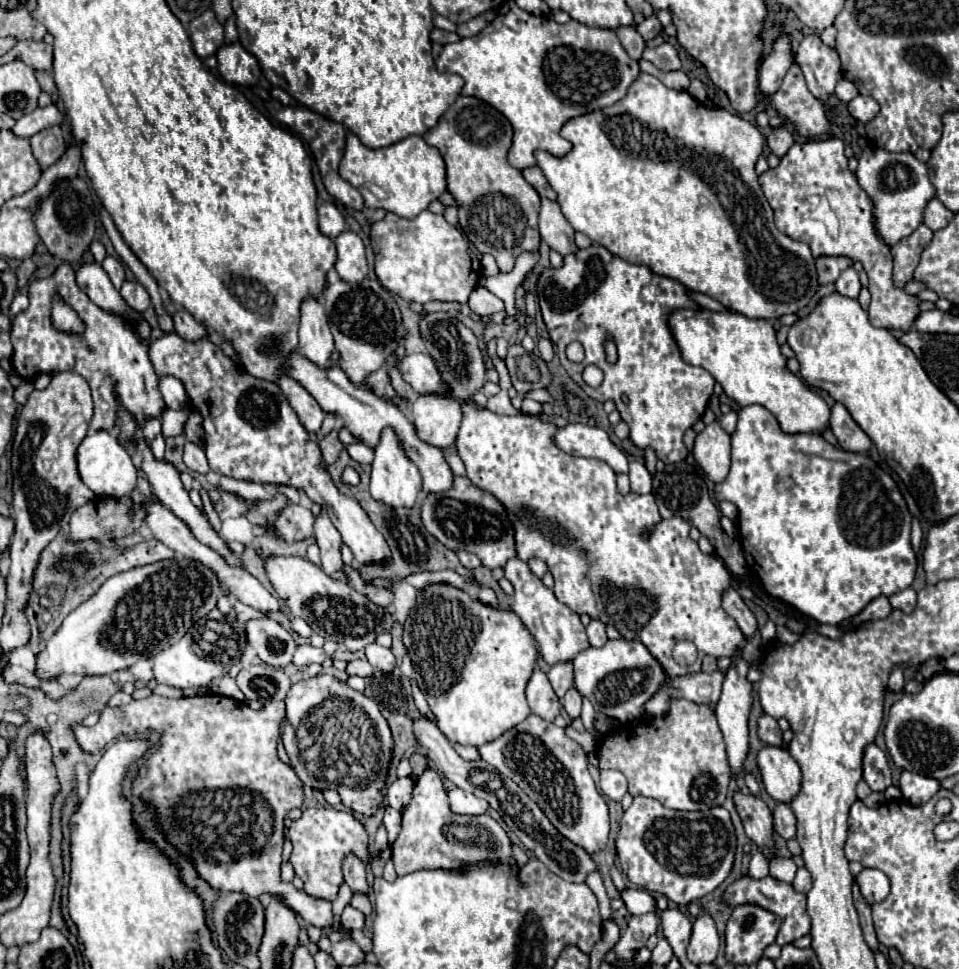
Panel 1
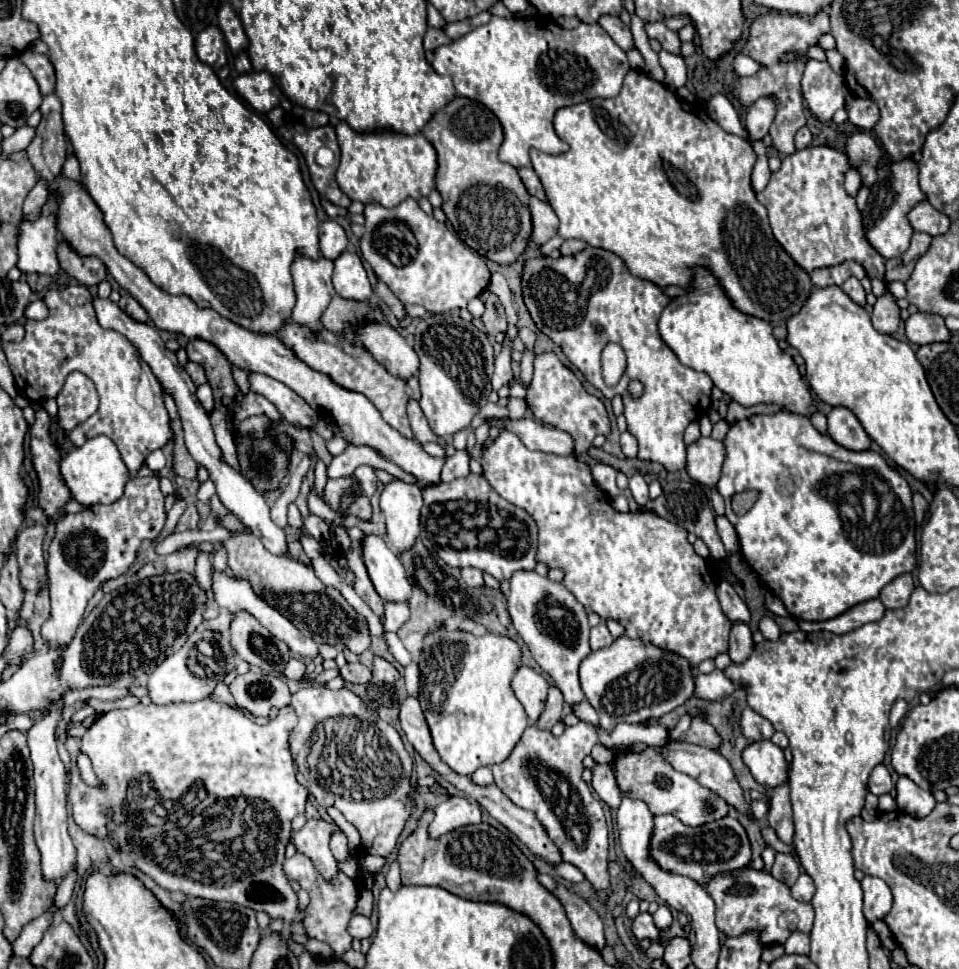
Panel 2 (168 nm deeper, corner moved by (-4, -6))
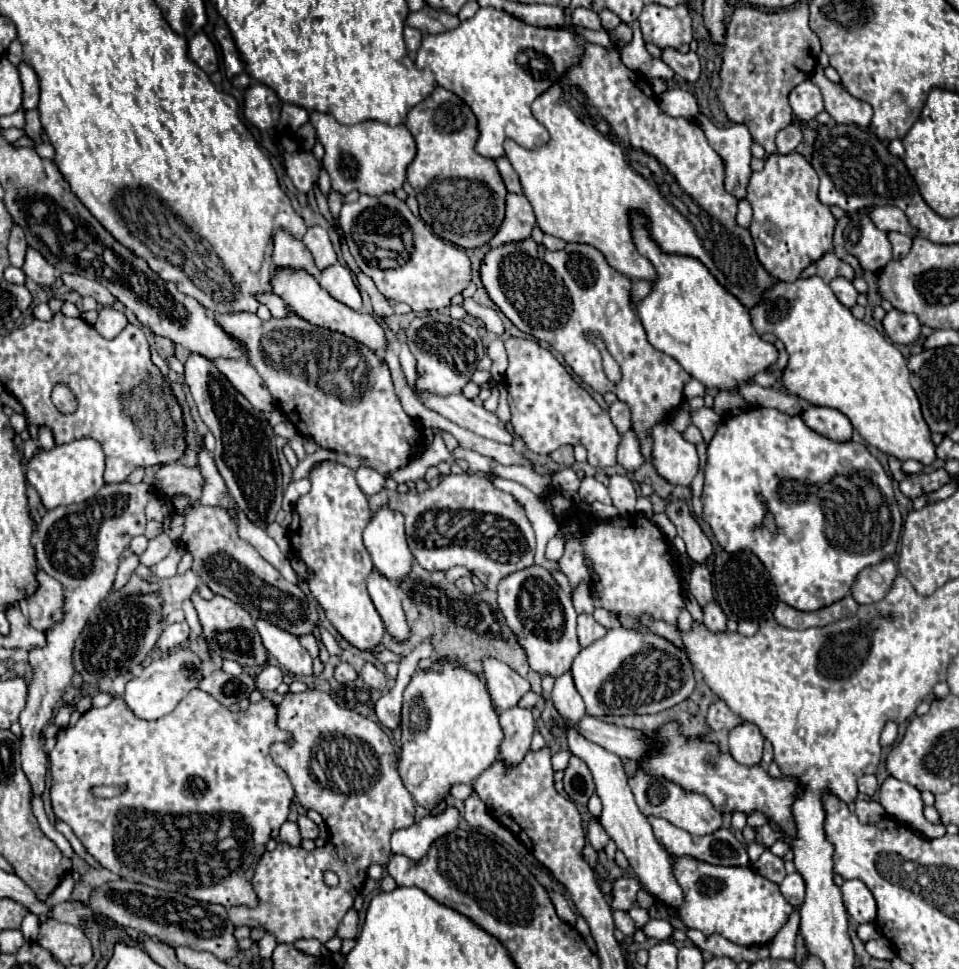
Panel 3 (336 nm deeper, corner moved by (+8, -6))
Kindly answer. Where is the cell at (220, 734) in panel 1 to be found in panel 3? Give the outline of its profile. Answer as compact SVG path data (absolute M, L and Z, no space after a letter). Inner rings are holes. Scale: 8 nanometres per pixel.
M195 688L177 704L177 708L171 714L167 714L159 720L141 720L125 704L123 698L115 698L105 708L91 708L89 712L81 714L79 722L73 728L63 728L57 732L57 744L49 754L51 776L53 776L53 786L51 786L53 812L59 820L63 820L71 826L75 836L83 842L85 850L103 868L111 870L113 874L117 874L125 880L141 882L141 884L147 884L153 888L181 892L193 900L221 904L225 908L231 908L231 906L255 908L257 894L253 892L253 884L249 884L249 880L253 880L253 872L265 852L267 842L271 840L271 832L274 828L280 828L287 820L289 806L293 800L293 786L291 786L289 778L285 776L285 772L281 772L281 768L277 768L277 764L273 764L273 758L269 752L271 744L277 742L277 738L281 738L281 730L277 728L277 706L267 698L261 698L257 704L251 704L247 712L229 712L223 704L217 704L217 700L213 700L213 696L209 696L207 692L201 692L201 688ZM91 786L125 786L125 792L115 798L105 798L105 800L95 802L95 798L89 792Z

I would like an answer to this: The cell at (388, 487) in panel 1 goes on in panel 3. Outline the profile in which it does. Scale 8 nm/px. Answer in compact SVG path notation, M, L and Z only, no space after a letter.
M381 506L363 532L363 542L373 558L373 566L389 580L401 580L411 570L413 554L407 546L403 516L389 506Z

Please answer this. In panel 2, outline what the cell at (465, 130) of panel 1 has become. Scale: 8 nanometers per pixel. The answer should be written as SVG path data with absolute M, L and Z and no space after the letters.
M455 96L445 108L431 116L421 134L437 150L435 188L443 198L441 210L453 230L481 256L497 264L515 262L523 254L531 232L529 194L517 170L497 158L503 130L495 114L481 102Z

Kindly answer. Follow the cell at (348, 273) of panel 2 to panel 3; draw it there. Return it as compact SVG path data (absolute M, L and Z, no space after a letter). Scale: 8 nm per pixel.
M333 264L323 270L319 284L339 302L347 304L353 310L361 310L361 296L353 280L353 272L343 264Z

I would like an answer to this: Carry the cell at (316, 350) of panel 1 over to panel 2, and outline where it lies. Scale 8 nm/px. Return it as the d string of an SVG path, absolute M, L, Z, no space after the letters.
M297 252L291 264L291 276L295 282L297 302L291 312L291 320L297 324L305 324L313 328L313 332L321 330L321 312L325 304L335 296L335 288L331 284L333 262L327 258L309 258L303 252Z

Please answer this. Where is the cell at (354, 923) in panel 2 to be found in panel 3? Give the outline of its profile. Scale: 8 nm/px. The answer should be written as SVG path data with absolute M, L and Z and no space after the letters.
M351 908L345 918L341 920L339 928L337 928L337 936L339 938L357 938L357 932L359 932L359 920L357 920L357 912Z

